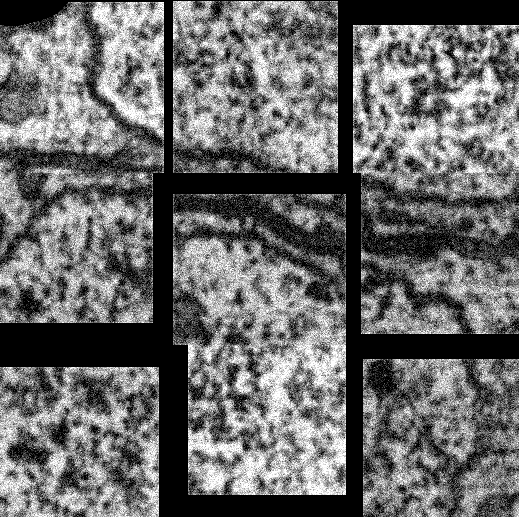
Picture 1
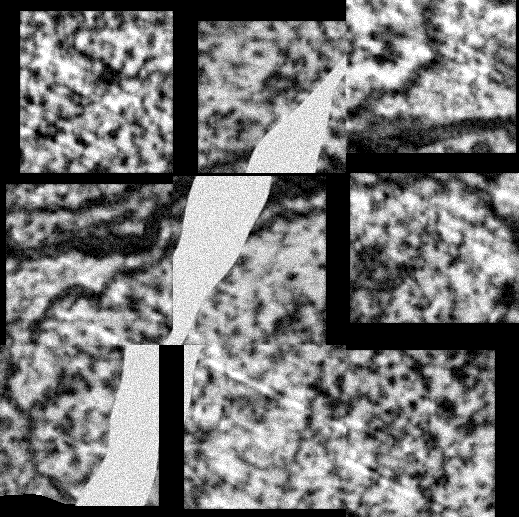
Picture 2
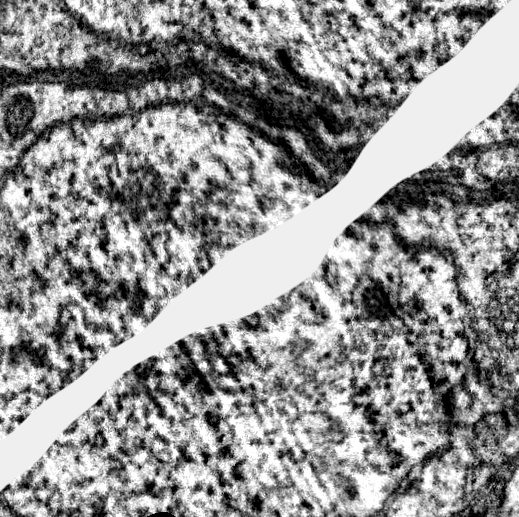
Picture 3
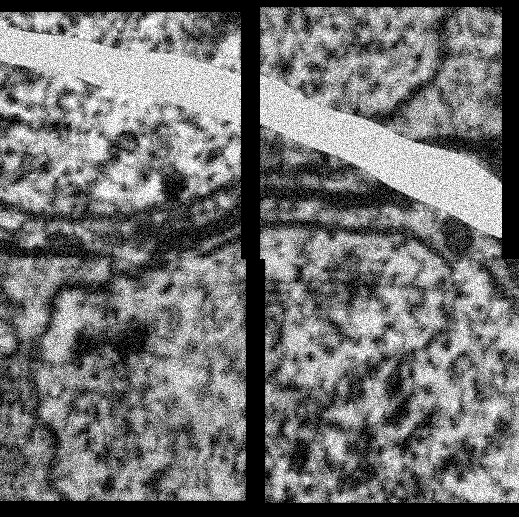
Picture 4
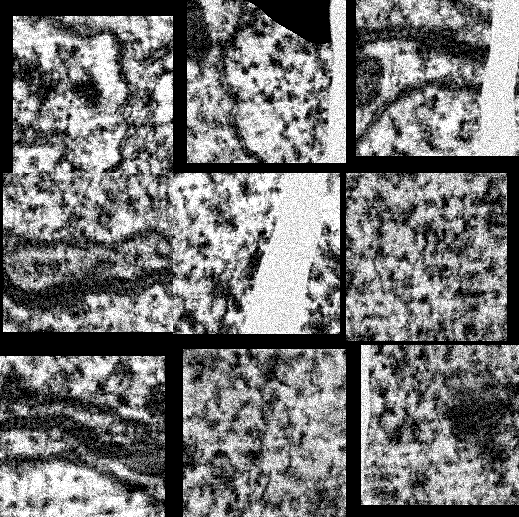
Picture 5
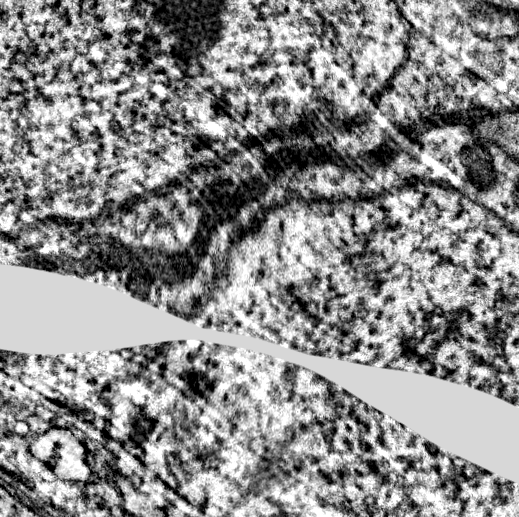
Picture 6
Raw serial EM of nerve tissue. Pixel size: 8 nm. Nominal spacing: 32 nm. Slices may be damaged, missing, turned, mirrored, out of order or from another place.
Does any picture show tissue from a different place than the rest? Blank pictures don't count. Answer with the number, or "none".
none

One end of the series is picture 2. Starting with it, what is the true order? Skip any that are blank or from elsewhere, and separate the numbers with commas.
2, 1, 3, 4, 5, 6

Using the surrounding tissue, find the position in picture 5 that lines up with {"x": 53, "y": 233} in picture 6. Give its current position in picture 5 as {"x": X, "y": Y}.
{"x": 142, "y": 249}

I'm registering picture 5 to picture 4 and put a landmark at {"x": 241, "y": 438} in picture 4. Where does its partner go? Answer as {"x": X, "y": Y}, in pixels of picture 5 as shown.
{"x": 270, "y": 500}

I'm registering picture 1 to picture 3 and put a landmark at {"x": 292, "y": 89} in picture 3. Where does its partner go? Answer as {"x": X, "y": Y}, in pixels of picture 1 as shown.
{"x": 337, "y": 224}

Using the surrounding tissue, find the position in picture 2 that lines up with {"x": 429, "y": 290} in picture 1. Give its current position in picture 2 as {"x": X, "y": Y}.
{"x": 84, "y": 289}

